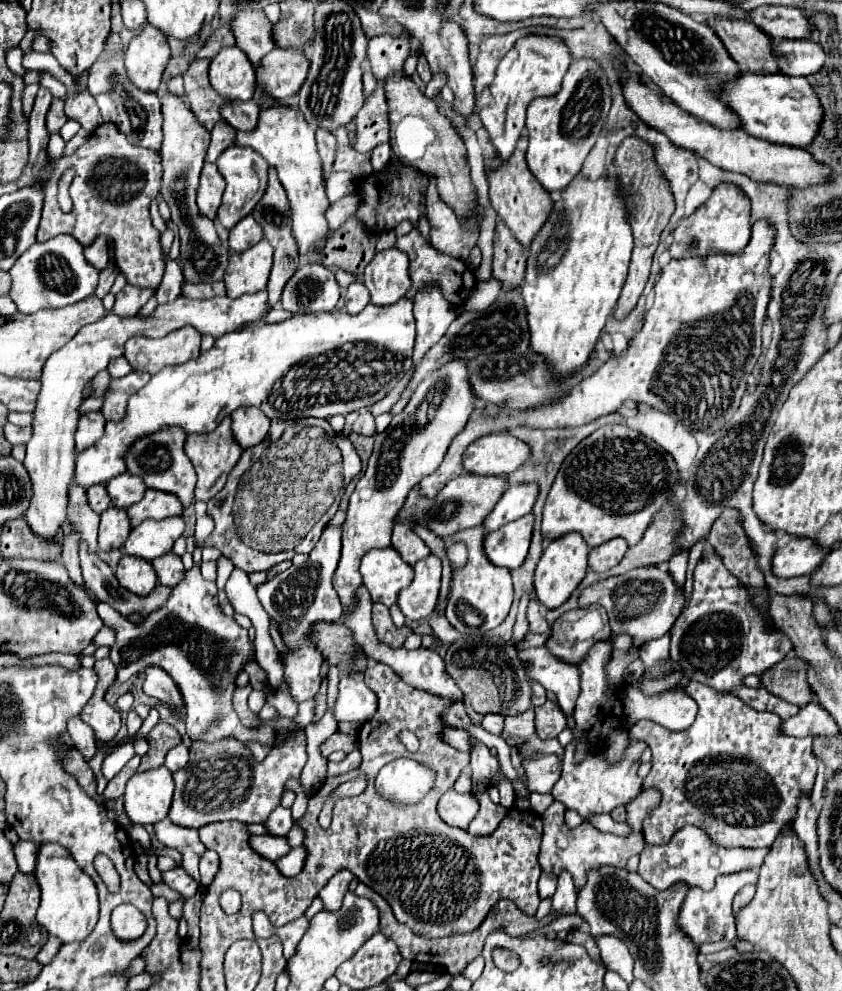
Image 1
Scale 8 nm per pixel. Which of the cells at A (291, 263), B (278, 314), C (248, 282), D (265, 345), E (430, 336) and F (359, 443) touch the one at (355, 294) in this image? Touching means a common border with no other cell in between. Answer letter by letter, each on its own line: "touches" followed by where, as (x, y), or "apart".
A: apart
B: apart
C: apart
D: touches (356, 313)
E: apart
F: apart

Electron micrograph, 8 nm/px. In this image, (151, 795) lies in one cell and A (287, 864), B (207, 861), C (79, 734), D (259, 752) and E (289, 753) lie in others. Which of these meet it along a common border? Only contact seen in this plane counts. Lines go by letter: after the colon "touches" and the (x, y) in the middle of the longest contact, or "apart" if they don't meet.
A: apart
B: apart
C: apart
D: apart
E: touches (172, 794)

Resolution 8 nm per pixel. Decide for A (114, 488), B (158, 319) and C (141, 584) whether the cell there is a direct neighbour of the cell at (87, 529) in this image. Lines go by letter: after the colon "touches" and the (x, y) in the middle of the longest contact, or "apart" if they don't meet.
A: apart
B: touches (68, 500)
C: apart

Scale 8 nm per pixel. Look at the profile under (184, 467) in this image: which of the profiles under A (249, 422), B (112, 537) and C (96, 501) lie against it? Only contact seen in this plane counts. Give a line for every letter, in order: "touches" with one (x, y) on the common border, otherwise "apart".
A: apart
B: apart
C: apart

